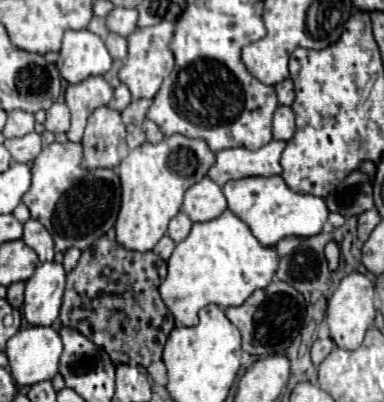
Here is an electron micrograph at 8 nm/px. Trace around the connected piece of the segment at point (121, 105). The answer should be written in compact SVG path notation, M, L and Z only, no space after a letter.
M120 84L120 86L114 90L114 98L108 102L108 108L114 108L114 110L122 112L130 102L132 102L130 90L128 90L124 84Z

